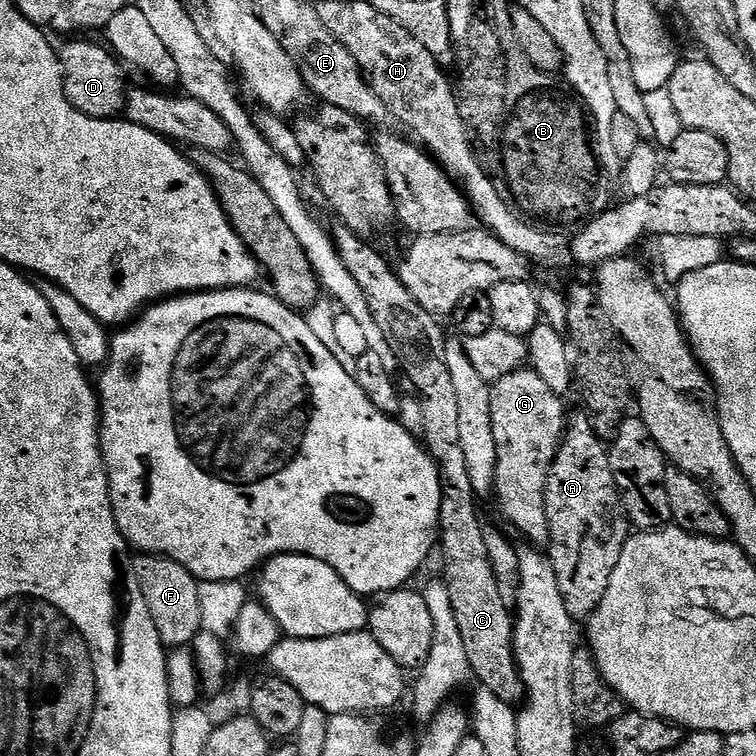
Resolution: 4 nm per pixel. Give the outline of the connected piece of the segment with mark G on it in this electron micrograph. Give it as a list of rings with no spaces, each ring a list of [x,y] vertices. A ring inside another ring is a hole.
[[[528,366],[490,385],[490,426],[494,426],[494,446],[498,446],[494,501],[509,526],[517,528],[532,546],[544,546],[548,542],[544,491],[548,471],[564,436],[564,402]]]

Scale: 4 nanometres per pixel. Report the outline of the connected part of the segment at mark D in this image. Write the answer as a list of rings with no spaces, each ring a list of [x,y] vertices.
[[[72,38],[68,45],[59,49],[60,65],[64,71],[66,98],[82,114],[95,120],[106,120],[117,115],[125,107],[126,87],[121,61],[103,43],[91,44],[88,38]]]

